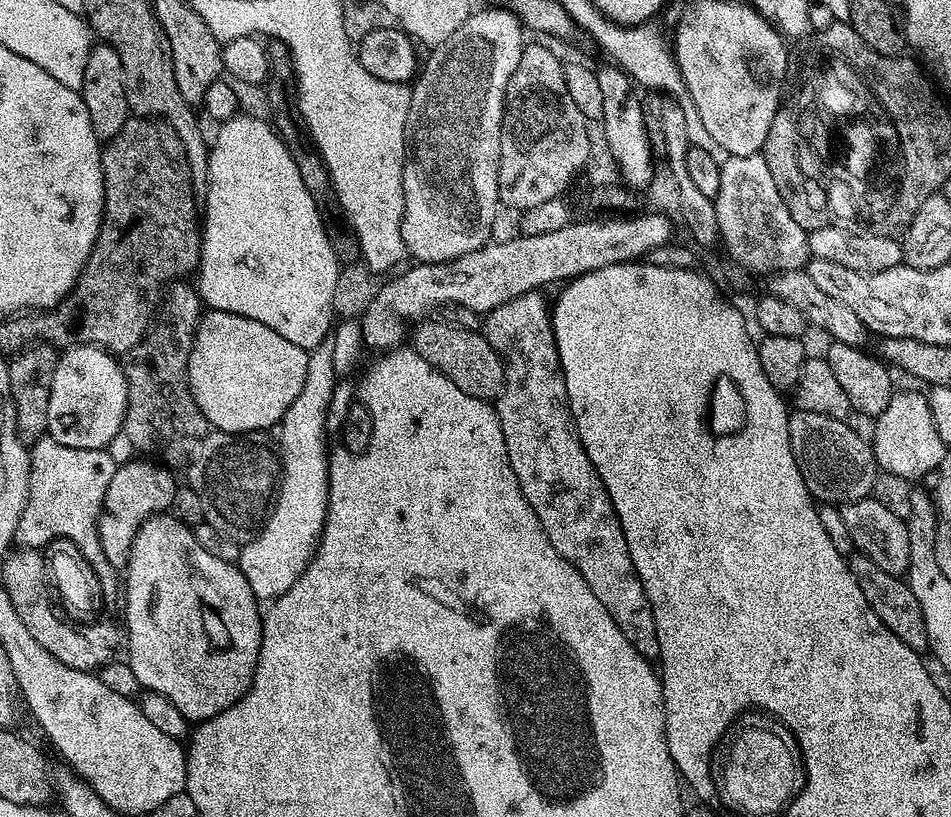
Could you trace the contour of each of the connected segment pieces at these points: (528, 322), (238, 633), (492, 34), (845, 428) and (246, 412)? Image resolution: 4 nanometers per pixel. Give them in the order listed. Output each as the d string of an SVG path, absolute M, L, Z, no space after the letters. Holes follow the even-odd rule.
M540 290L522 294L492 309L482 320L482 335L504 364L504 389L496 397L494 407L506 438L506 454L510 458L510 466L514 466L518 486L522 486L522 494L526 494L526 502L530 502L534 514L538 514L538 522L542 522L542 530L546 530L546 538L550 538L550 546L554 546L554 550L558 550L558 554L562 554L562 558L570 561L582 578L586 578L586 586L590 586L598 602L610 610L610 618L618 622L618 630L626 634L630 646L634 646L638 654L656 658L660 655L660 647L652 607L634 570L634 562L622 534L620 519L610 502L610 494L598 470L594 470L590 458L586 458L586 450L576 433L556 349L550 304L544 301L544 294Z
M172 514L153 515L142 522L137 536L133 540L133 548L130 550L128 565L126 567L126 579L122 584L122 596L124 604L124 616L128 619L128 656L126 662L130 670L134 670L134 678L138 678L141 689L162 694L190 722L203 722L222 714L234 702L238 702L241 696L252 685L252 672L256 669L256 659L260 653L260 625L262 623L262 608L256 596L250 590L250 582L240 573L239 567L233 561L214 558L210 550L203 548L196 541L195 531L183 520L176 519Z
M507 7L488 8L485 12L476 10L448 41L428 52L425 64L423 61L422 71L411 85L408 145L404 157L402 242L405 253L413 261L421 264L450 262L462 258L462 254L483 248L493 239L492 223L496 220L496 208L501 207L498 166L504 99L508 79L518 66L518 58L522 58L525 43L526 29Z
M793 411L788 418L790 446L802 470L802 478L813 500L828 506L863 500L876 484L878 469L872 445L851 428L851 423L817 412ZM824 500L824 501L823 501Z
M208 310L200 317L194 346L190 350L188 389L192 391L194 402L198 402L198 410L202 410L215 431L260 434L268 430L264 428L275 429L286 410L290 410L290 402L298 398L298 390L302 390L302 382L306 382L308 354L309 349L294 346L294 342L282 338L278 330L270 330L270 326L254 322L254 318Z

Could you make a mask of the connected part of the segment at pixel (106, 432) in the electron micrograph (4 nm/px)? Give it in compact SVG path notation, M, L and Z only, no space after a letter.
M76 344L59 353L54 370L54 382L50 386L47 435L62 442L62 446L78 446L82 450L107 449L108 443L116 435L121 435L127 405L128 383L121 361L113 353L94 344Z

